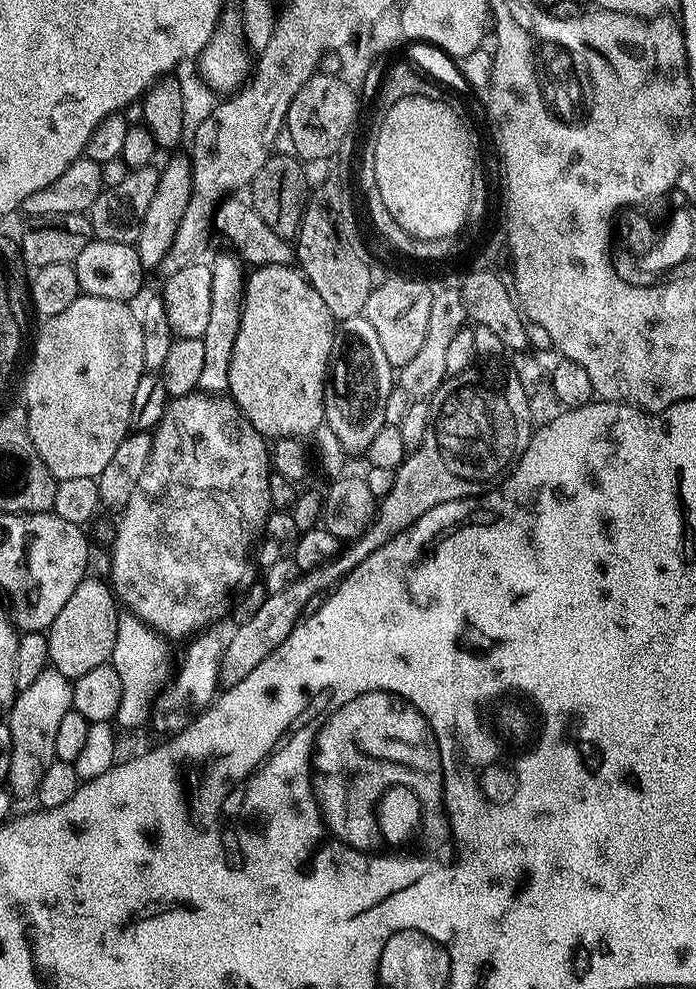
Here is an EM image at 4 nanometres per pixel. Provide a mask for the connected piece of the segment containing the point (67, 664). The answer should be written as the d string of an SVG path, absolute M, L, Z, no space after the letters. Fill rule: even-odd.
M92 576L85 577L47 629L49 663L68 679L77 680L112 657L120 608L116 606L118 600L113 589L109 588Z

